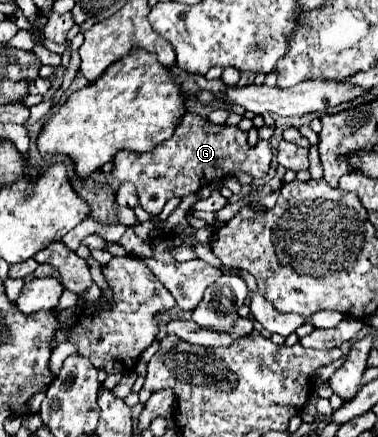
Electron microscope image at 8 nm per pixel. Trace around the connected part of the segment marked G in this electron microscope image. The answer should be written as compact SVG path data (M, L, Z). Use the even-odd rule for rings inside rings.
M185 112L173 136L157 144L153 150L119 150L111 174L119 182L133 182L141 208L157 216L169 198L197 192L203 186L209 186L215 178L225 178L237 170L247 172L253 178L263 178L269 170L271 156L271 144L267 140L259 140L255 148L249 148L247 132L241 132L237 126L217 126L199 114Z

